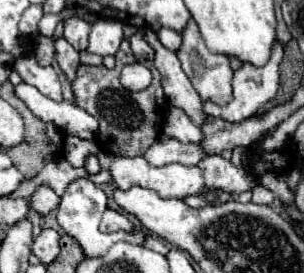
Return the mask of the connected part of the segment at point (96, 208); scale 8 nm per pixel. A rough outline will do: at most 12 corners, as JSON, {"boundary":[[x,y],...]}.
{"boundary":[[89,179],[67,187],[57,221],[77,239],[85,257],[103,257],[109,247],[141,235],[101,233],[107,195]]}

